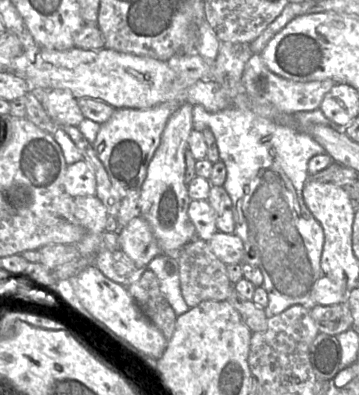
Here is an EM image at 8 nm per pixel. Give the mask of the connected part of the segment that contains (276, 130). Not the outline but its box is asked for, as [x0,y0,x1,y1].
[193,105,325,317]

